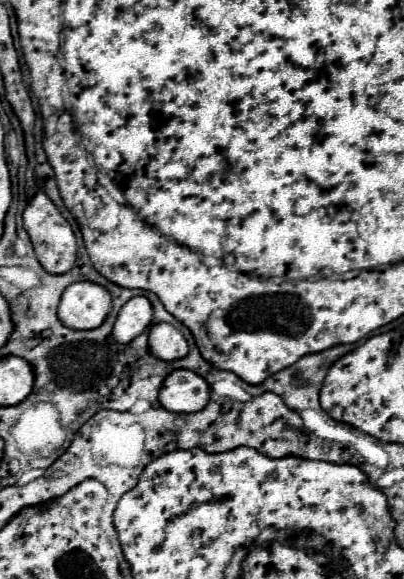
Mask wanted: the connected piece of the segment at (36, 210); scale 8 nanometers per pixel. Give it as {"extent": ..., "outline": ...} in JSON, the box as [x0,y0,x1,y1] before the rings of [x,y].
{"extent":[23,192,77,274],"outline":[[[37,192],[33,196],[33,200],[27,204],[27,208],[23,210],[23,222],[25,222],[25,230],[27,230],[27,234],[29,234],[31,242],[33,242],[33,248],[35,248],[35,254],[37,254],[41,266],[49,274],[69,272],[73,268],[75,256],[77,256],[75,234],[71,230],[71,224],[61,216],[61,212],[47,198],[45,192]]]}

